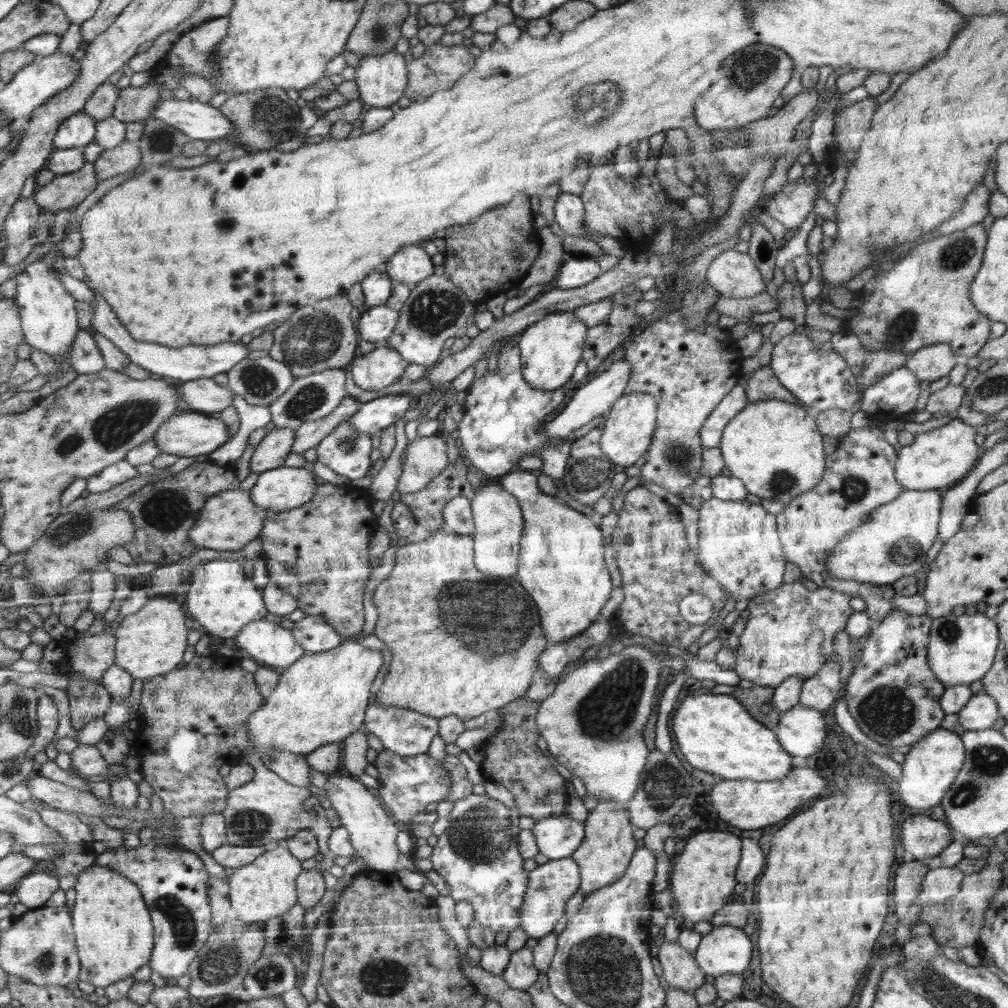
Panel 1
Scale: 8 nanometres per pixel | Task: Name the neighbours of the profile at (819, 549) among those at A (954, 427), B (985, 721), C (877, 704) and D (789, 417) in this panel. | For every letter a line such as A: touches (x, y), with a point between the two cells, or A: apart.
A: touches (894, 473)
B: apart
C: touches (884, 616)
D: touches (814, 486)

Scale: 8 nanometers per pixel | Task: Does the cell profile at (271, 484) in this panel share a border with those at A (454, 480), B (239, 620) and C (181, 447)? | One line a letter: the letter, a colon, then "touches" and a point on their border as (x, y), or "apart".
A: apart
B: apart
C: apart

